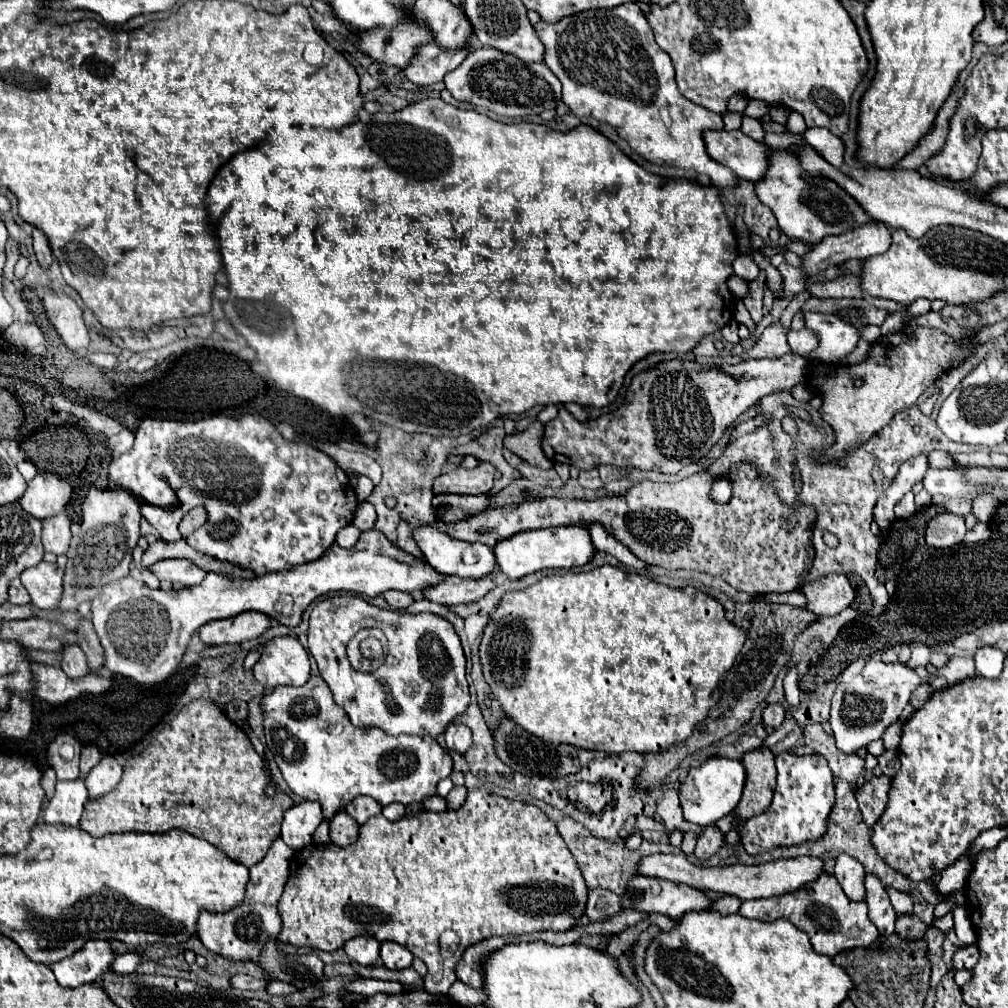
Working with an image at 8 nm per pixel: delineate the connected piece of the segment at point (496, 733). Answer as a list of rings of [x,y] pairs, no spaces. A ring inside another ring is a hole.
[[[502,714],[500,724],[492,730],[492,736],[494,736],[494,748],[496,748],[498,758],[504,764],[508,764],[514,772],[524,774],[524,776],[562,778],[562,776],[578,772],[580,768],[584,768],[594,758],[592,750],[584,750],[584,748],[578,748],[572,744],[552,744],[546,740],[540,740],[538,736],[526,732],[524,728],[520,728],[514,720],[510,720],[504,714]]]

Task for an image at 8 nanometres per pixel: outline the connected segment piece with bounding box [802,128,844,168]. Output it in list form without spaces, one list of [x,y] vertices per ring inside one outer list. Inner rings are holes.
[[[808,128],[804,134],[804,140],[834,168],[840,168],[844,164],[844,144],[838,136],[828,132],[826,128]]]

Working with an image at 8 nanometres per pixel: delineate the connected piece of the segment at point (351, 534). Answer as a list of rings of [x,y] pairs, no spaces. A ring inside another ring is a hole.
[[[348,524],[344,526],[338,534],[336,534],[336,542],[342,546],[342,548],[352,548],[360,538],[360,530],[354,526],[354,524]]]

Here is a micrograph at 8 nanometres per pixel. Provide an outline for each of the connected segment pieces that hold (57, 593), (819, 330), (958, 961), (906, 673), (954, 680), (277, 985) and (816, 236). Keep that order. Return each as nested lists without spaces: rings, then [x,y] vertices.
[[[40,562],[38,566],[22,572],[20,580],[32,596],[36,608],[56,608],[62,598],[62,576],[64,570],[50,562]]]
[[[804,312],[806,328],[814,330],[820,338],[820,346],[810,354],[810,360],[836,364],[842,356],[852,352],[860,340],[856,326],[836,314]]]
[[[976,944],[972,946],[964,946],[964,948],[958,948],[952,956],[952,964],[954,968],[966,968],[966,970],[972,970],[972,966],[978,962],[978,948]]]
[[[870,658],[850,682],[838,682],[832,696],[830,726],[836,738],[836,746],[846,754],[854,754],[858,748],[868,746],[872,740],[880,740],[884,730],[900,718],[904,706],[910,702],[912,692],[920,684],[922,678],[912,668],[900,662],[886,664],[878,658]]]
[[[952,656],[946,666],[938,668],[938,670],[930,676],[930,680],[934,680],[936,676],[944,676],[944,678],[948,680],[948,684],[958,684],[958,682],[974,676],[974,660],[972,660],[972,658]]]
[[[274,980],[274,982],[270,982],[270,984],[268,984],[266,992],[268,992],[270,996],[286,996],[286,994],[296,992],[296,988],[294,988],[292,984],[282,984],[280,980]]]
[[[768,148],[768,170],[754,186],[760,202],[766,204],[778,218],[780,230],[794,240],[818,244],[830,234],[842,234],[870,222],[870,216],[850,194],[846,194],[830,178],[804,170],[798,156],[786,150]]]

